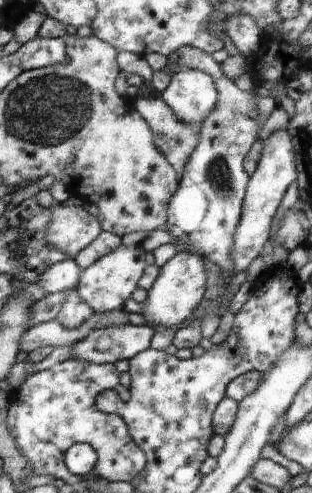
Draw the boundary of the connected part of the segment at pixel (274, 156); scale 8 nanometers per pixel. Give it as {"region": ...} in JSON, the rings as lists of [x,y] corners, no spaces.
{"region":[[[279,129],[271,132],[267,138],[261,141],[263,143],[261,158],[255,172],[249,177],[249,182],[246,186],[246,195],[244,196],[242,204],[241,218],[237,232],[234,234],[234,249],[232,250],[232,254],[234,256],[236,270],[232,274],[237,274],[241,271],[247,270],[249,264],[251,264],[257,256],[263,255],[263,245],[267,240],[270,240],[269,231],[271,230],[271,221],[275,216],[275,211],[277,210],[285,191],[289,188],[289,185],[296,180],[294,150],[289,133],[286,129]]]}

